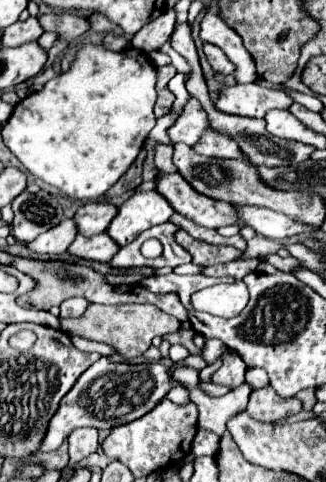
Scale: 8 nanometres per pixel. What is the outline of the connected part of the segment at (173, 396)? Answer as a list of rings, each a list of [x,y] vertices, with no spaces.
[[[175,387],[171,389],[166,397],[176,404],[187,404],[191,401],[188,391],[183,389],[183,387]]]

